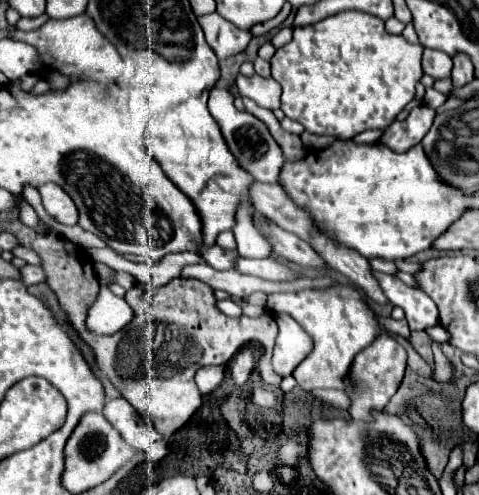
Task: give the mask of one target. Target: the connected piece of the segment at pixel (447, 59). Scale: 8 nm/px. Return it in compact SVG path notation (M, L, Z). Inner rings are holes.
M427 48L423 52L423 70L425 70L425 74L433 76L435 80L451 76L451 66L453 66L451 56L447 56L445 52L439 52L433 48Z

